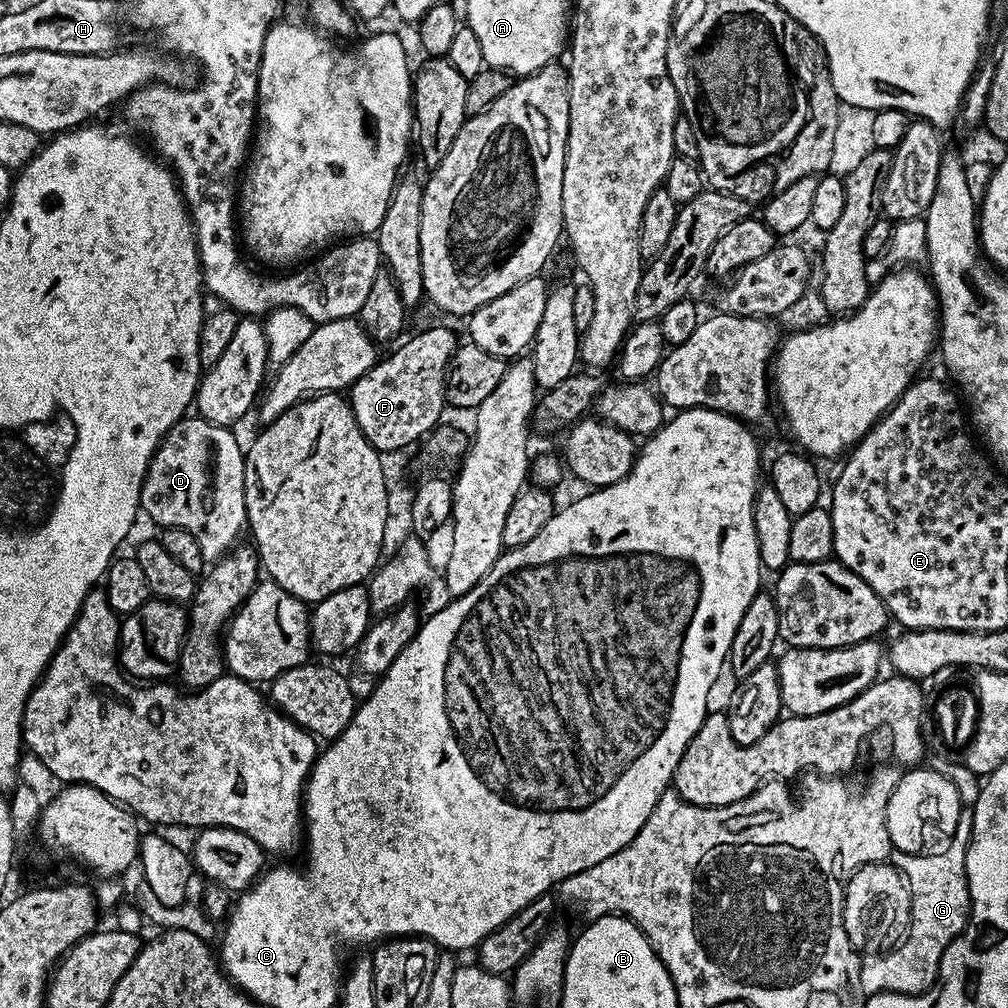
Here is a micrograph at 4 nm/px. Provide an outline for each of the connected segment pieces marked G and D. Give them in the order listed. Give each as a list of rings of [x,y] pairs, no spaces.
[[[961,811],[958,818],[957,828],[947,837],[945,846],[941,852],[932,852],[929,856],[927,854],[914,854],[893,851],[890,856],[891,863],[899,869],[900,875],[903,876],[905,883],[908,885],[910,898],[912,899],[912,921],[909,922],[907,936],[900,941],[891,951],[884,956],[885,960],[881,964],[868,964],[868,962],[860,965],[860,990],[865,997],[873,996],[879,992],[897,992],[898,994],[906,994],[907,996],[916,996],[919,992],[927,992],[929,988],[933,987],[937,976],[940,974],[940,963],[942,962],[942,954],[946,954],[946,946],[950,946],[950,942],[954,942],[954,938],[959,936],[964,928],[968,925],[968,909],[972,907],[970,902],[970,894],[968,893],[968,863],[966,862],[966,854],[968,853],[968,843],[972,837],[972,814],[971,811]]]
[[[192,414],[170,429],[156,447],[140,490],[140,507],[164,528],[186,530],[198,542],[202,558],[215,562],[245,531],[244,454],[231,427],[212,424]]]

